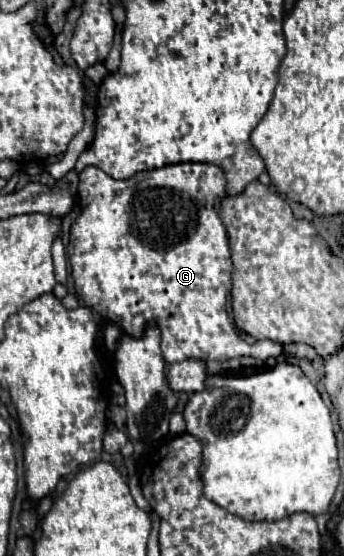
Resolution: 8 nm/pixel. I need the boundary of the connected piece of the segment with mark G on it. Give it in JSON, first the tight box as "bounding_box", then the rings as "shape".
{"bounding_box":[67,162,283,364],"shape":[[[181,162],[139,172],[129,180],[113,180],[103,170],[87,166],[79,178],[81,216],[71,226],[67,254],[75,288],[89,308],[117,322],[129,336],[141,336],[145,322],[155,320],[161,328],[161,350],[167,364],[183,362],[185,358],[211,362],[253,356],[267,360],[283,354],[283,346],[273,340],[259,340],[255,346],[249,346],[225,312],[233,266],[227,232],[219,218],[219,202],[225,196],[225,174],[219,166]]]}

